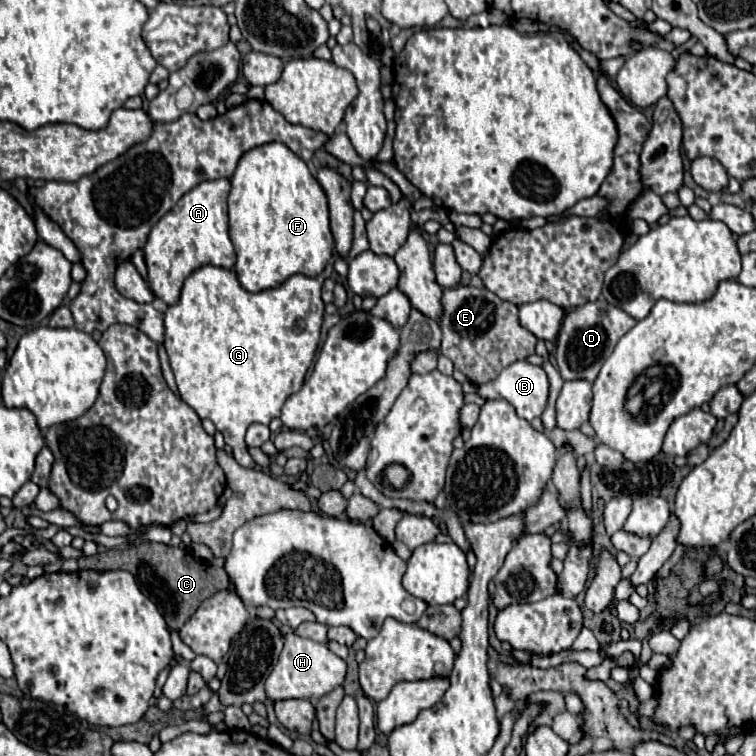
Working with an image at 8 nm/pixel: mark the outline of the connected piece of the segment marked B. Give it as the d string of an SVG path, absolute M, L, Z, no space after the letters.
M518 360L506 366L494 382L478 386L480 398L504 398L524 420L542 416L548 400L548 378L542 366Z

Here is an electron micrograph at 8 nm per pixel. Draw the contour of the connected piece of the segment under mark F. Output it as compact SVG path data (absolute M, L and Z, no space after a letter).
M270 142L252 148L240 158L236 172L230 178L230 186L228 231L238 256L234 270L244 290L260 292L280 286L292 274L318 276L324 270L334 250L334 238L328 226L328 200L322 186L310 174L306 162L300 156L296 156L282 142Z

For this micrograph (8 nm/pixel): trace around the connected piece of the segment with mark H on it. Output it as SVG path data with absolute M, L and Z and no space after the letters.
M294 632L284 636L284 650L280 654L278 666L270 672L266 680L266 694L272 700L286 700L286 698L306 698L316 702L324 694L332 692L336 686L344 682L346 676L346 662L338 658L334 652L328 650L326 644L300 638Z

